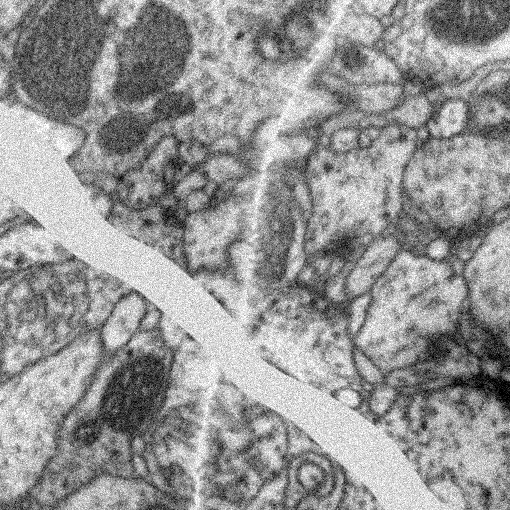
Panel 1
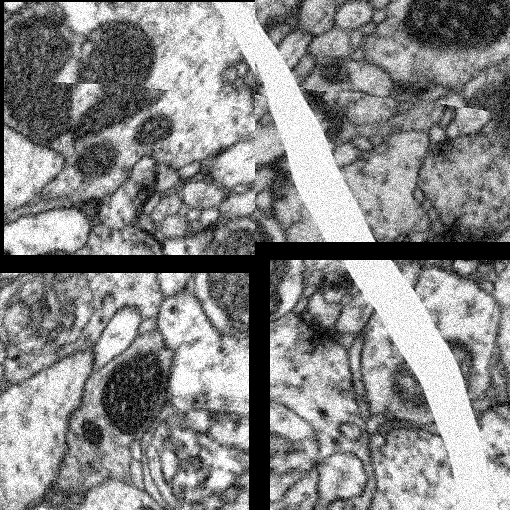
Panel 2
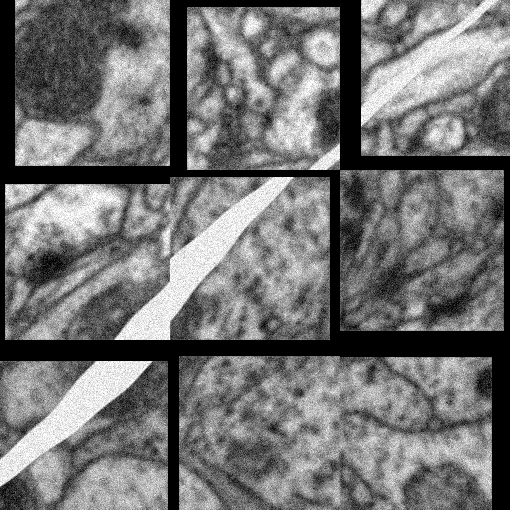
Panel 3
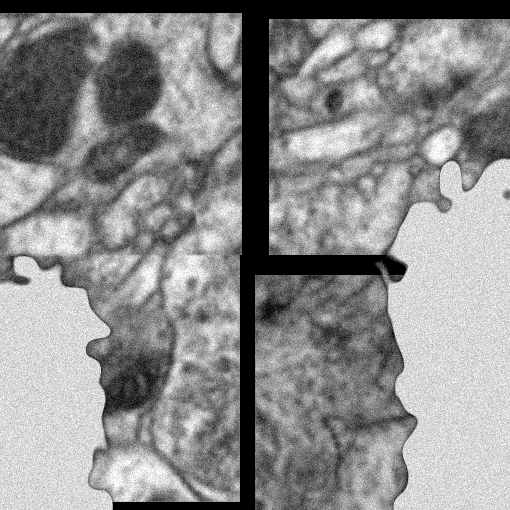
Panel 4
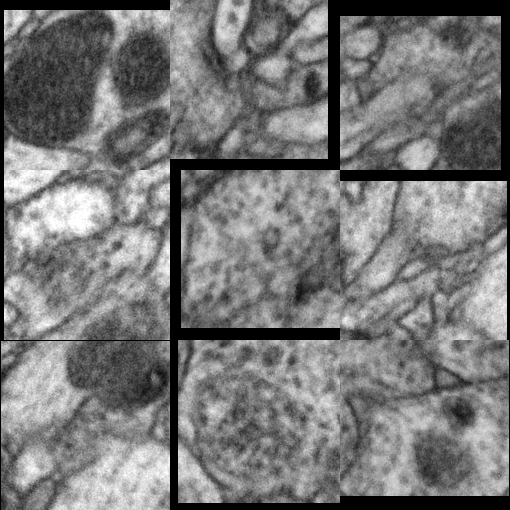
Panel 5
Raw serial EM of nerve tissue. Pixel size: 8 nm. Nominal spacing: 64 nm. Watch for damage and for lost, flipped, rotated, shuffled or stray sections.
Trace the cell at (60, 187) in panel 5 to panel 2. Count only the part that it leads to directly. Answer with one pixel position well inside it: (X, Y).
(69, 230)

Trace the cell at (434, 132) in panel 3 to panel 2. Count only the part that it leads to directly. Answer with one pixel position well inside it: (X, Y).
(471, 116)

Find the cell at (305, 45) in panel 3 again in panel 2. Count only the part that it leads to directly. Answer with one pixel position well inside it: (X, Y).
(339, 44)

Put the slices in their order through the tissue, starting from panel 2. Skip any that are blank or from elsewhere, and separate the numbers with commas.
2, 1, 4, 5, 3

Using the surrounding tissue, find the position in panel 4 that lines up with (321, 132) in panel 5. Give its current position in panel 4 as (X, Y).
(343, 151)

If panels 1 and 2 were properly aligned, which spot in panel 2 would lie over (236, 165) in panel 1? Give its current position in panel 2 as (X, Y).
(208, 191)

